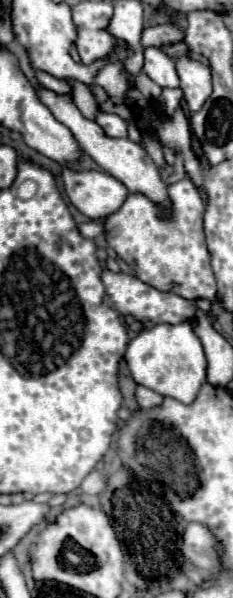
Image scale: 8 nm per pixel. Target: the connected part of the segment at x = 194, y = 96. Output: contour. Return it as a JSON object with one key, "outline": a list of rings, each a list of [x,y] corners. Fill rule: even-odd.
{"outline":[[[182,41],[172,45],[160,45],[160,49],[164,49],[164,53],[168,53],[168,57],[172,57],[176,65],[180,77],[180,89],[184,93],[184,101],[188,103],[188,109],[192,113],[198,111],[212,93],[210,67],[198,59],[192,59],[188,47]]]}

